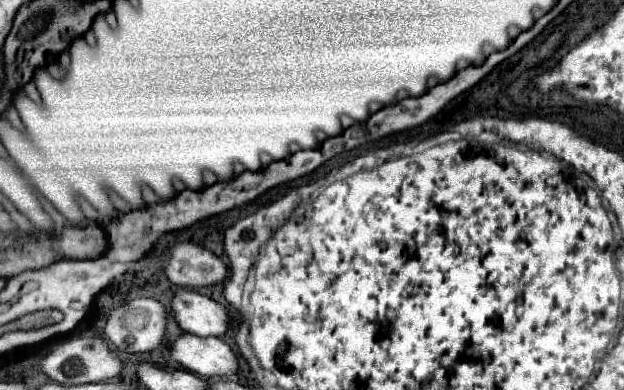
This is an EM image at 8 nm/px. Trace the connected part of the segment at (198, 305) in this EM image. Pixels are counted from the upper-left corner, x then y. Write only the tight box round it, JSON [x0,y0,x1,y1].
[173,290,231,336]

